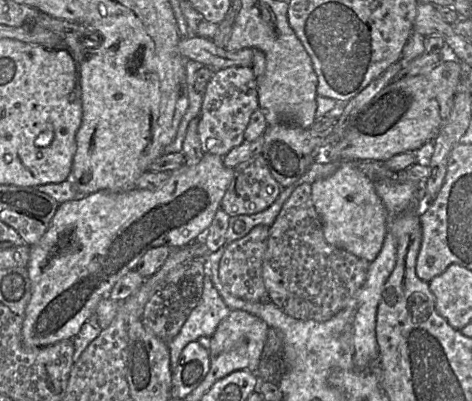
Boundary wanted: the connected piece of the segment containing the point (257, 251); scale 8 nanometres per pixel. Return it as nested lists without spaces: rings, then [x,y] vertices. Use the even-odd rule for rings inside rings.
[[[255,226],[245,237],[225,245],[219,262],[219,278],[224,287],[235,297],[249,302],[270,301],[262,278],[262,263],[267,249],[269,227]]]

